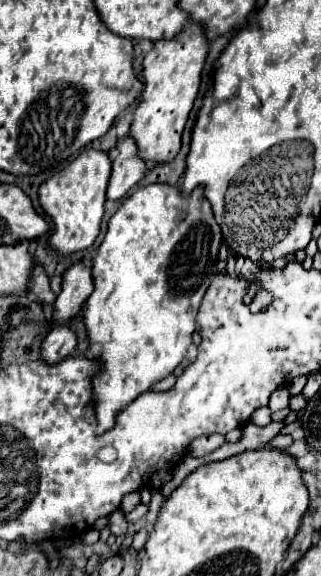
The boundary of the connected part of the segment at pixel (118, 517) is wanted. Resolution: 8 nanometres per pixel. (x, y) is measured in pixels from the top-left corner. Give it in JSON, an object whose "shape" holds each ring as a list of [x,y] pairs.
{"shape":[[[120,509],[114,511],[114,513],[110,515],[110,533],[112,533],[114,537],[126,535],[126,527],[128,527],[128,523],[126,523],[126,519],[124,519],[124,513],[122,513]]]}

